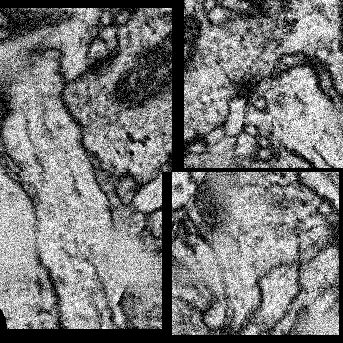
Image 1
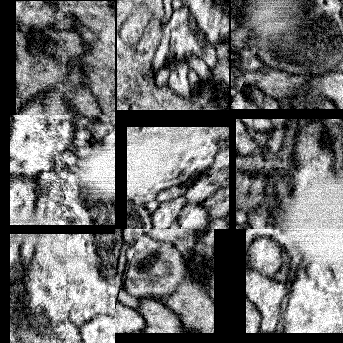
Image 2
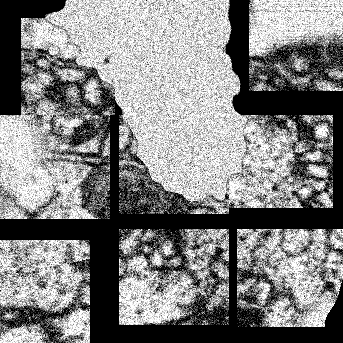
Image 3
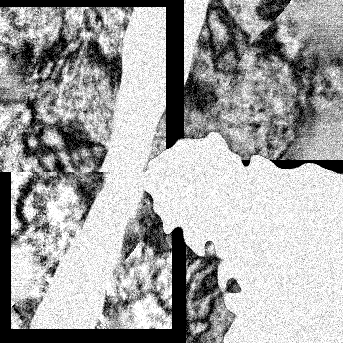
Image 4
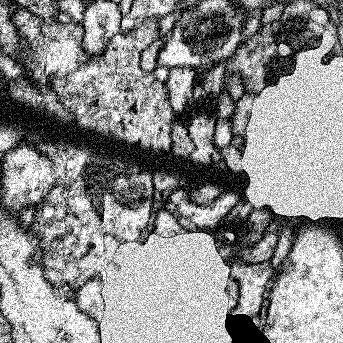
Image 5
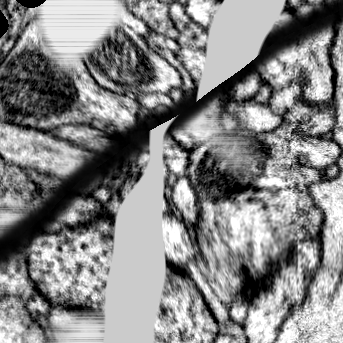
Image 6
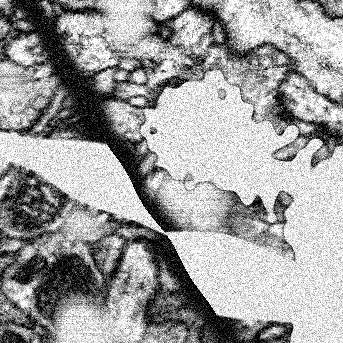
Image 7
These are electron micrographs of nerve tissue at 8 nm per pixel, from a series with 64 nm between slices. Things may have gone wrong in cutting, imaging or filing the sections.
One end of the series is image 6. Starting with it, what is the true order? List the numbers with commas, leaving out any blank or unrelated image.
6, 7, 5, 2, 3, 4, 1

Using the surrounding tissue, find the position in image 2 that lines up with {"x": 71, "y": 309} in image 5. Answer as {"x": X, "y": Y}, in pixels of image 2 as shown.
{"x": 72, "y": 341}

